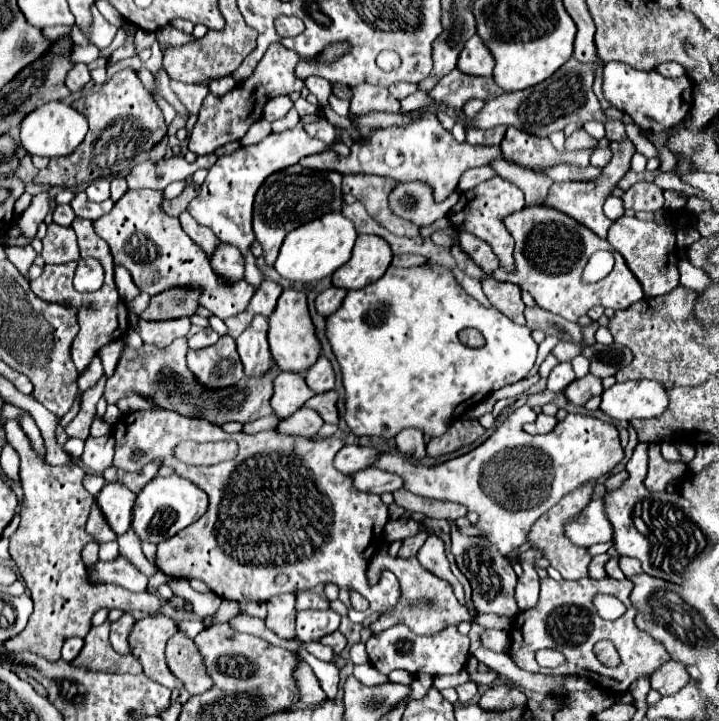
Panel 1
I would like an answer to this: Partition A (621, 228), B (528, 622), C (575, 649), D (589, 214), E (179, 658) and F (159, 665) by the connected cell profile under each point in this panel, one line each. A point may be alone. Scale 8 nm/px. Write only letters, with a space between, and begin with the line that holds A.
A
B C
D
E
F

